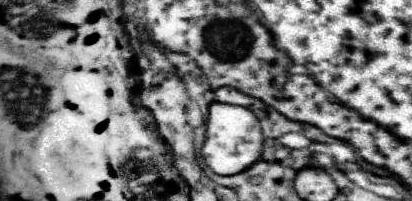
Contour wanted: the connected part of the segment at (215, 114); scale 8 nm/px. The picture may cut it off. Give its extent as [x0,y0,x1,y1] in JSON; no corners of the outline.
[202,101,264,175]

